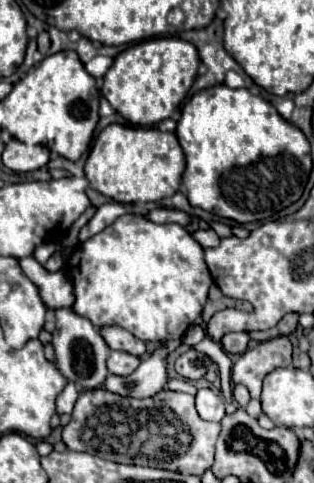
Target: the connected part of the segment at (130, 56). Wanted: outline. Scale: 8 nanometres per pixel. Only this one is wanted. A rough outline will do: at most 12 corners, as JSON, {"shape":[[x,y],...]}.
{"shape":[[154,38],[116,56],[102,96],[156,126],[186,98],[196,46]]}

